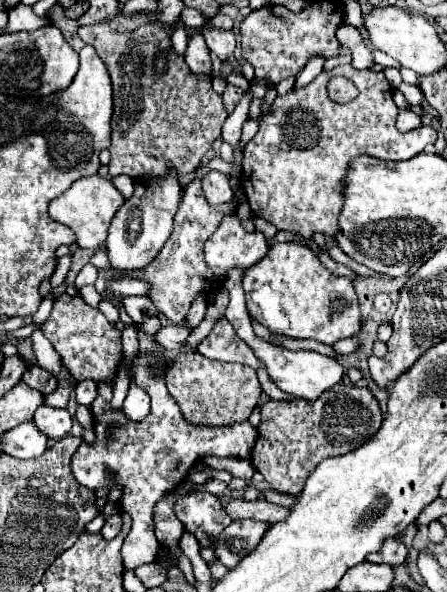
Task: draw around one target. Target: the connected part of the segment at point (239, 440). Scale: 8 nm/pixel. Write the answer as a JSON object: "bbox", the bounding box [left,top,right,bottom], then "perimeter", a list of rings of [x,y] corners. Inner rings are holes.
{"bbox":[71,354,257,568],"perimeter":[[[137,354],[131,368],[131,376],[135,382],[145,388],[151,396],[151,412],[143,422],[127,420],[121,410],[111,410],[109,402],[113,396],[113,388],[109,384],[99,384],[99,396],[93,402],[93,418],[95,418],[95,434],[97,440],[93,446],[81,444],[79,452],[71,460],[71,468],[79,484],[97,490],[97,488],[113,488],[115,484],[123,484],[123,494],[119,498],[121,510],[133,518],[133,526],[123,542],[121,556],[125,568],[137,568],[143,564],[157,562],[161,544],[153,532],[153,506],[157,500],[165,498],[169,490],[173,490],[181,480],[185,480],[187,472],[193,464],[205,456],[233,456],[233,458],[249,458],[253,444],[257,440],[257,430],[245,420],[241,424],[233,424],[229,428],[211,428],[211,426],[195,426],[187,422],[177,406],[177,402],[169,396],[167,386],[163,382],[163,362],[157,358]],[[107,470],[113,470],[117,476],[111,480]]]}

